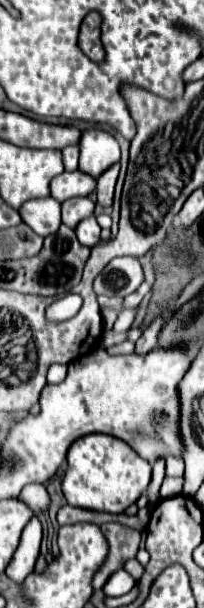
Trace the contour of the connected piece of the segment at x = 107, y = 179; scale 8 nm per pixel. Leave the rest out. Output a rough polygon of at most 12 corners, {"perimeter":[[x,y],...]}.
{"perimeter":[[120,165],[98,177],[98,203],[112,205]]}

